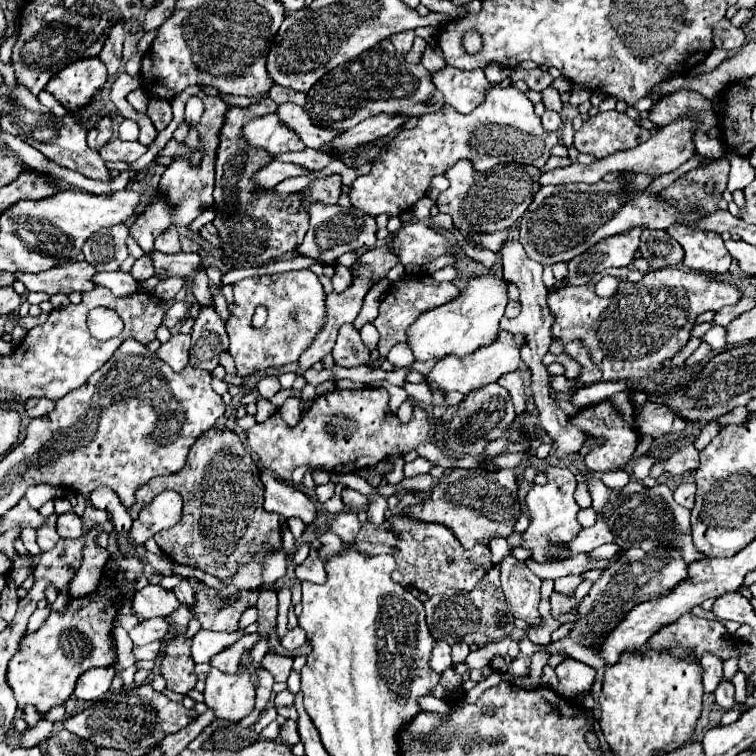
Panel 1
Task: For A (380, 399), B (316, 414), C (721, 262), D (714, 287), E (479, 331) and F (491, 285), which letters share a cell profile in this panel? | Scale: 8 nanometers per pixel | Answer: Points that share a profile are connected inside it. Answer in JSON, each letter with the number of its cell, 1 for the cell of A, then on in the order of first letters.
{"A":1,"B":1,"C":2,"D":3,"E":4,"F":4}

